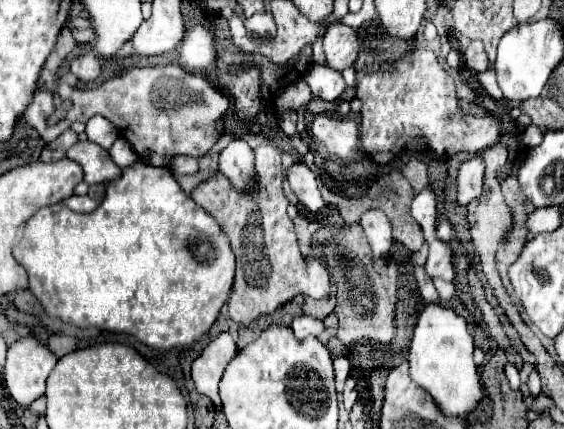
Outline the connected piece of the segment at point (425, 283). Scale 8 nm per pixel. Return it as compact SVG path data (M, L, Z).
M416 267L416 269L414 269L414 277L416 277L416 281L418 281L418 291L420 291L424 303L438 303L438 301L440 301L438 291L436 291L432 279L426 275L424 267Z

